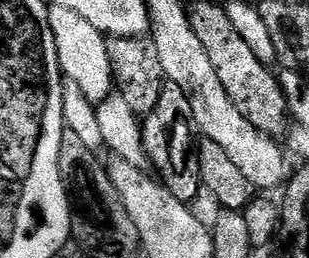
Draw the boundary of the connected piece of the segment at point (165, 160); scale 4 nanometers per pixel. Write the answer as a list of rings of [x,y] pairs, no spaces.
[[[173,84],[163,86],[156,108],[152,108],[152,112],[145,115],[142,122],[142,139],[153,173],[166,190],[172,192],[172,196],[176,196],[176,200],[187,204],[193,203],[193,198],[200,194],[194,134],[196,135],[196,127],[192,116],[192,104],[188,104],[188,96],[184,96],[179,86]]]

